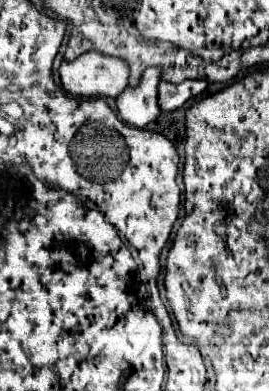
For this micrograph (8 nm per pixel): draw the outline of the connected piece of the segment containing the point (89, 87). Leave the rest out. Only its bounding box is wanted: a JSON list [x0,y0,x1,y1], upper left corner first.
[59,52,129,98]

